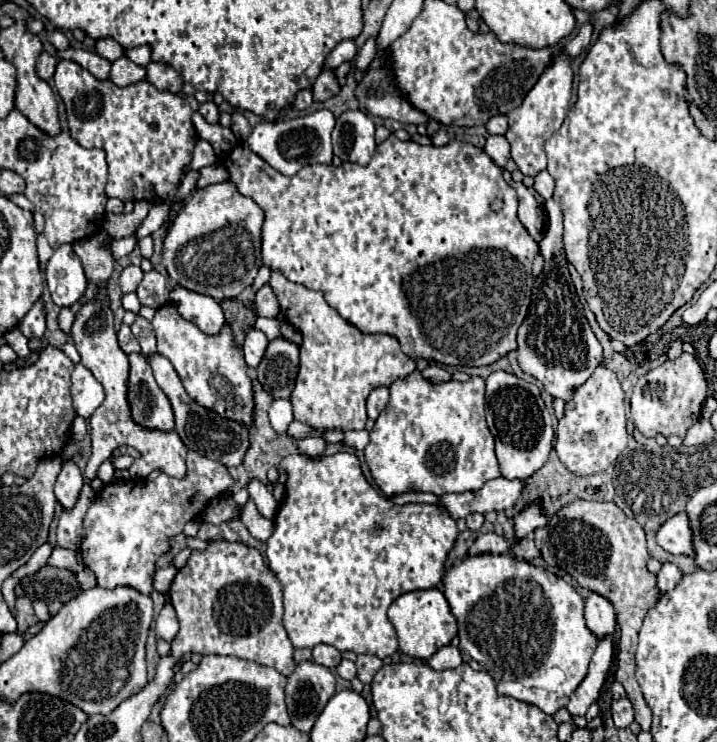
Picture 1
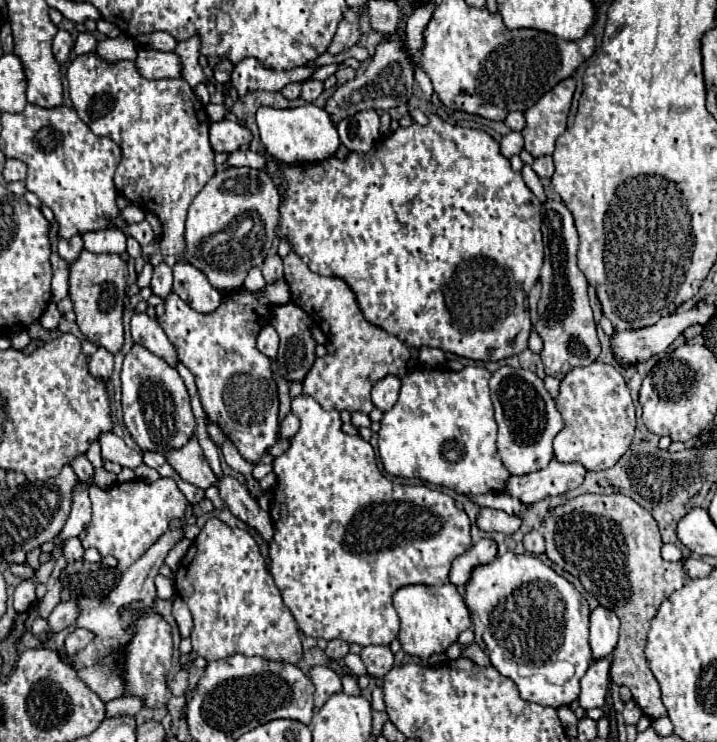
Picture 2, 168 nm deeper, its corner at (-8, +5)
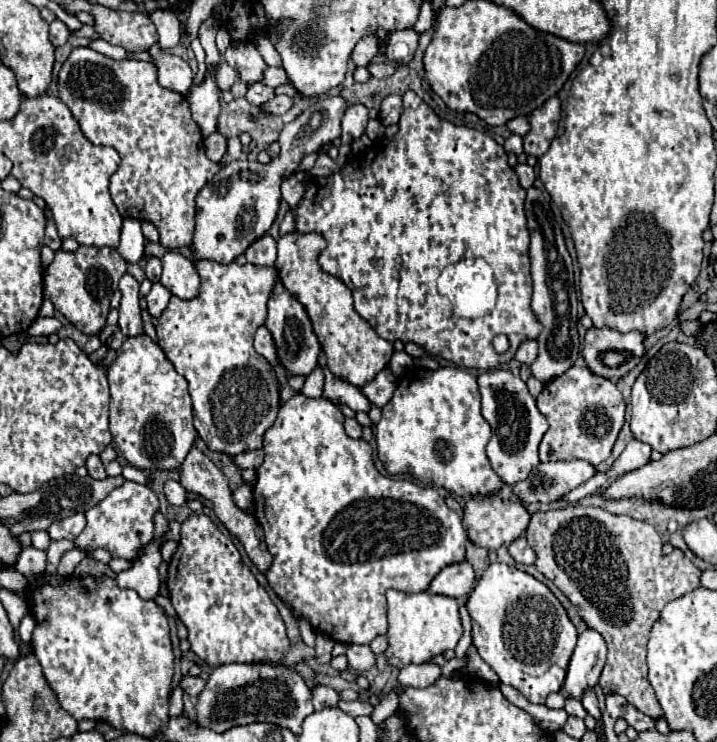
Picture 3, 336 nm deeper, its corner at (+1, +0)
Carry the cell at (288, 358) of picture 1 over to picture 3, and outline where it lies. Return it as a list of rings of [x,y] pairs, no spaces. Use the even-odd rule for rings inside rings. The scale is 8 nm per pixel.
[[[276,278],[274,290],[272,290],[270,298],[268,298],[266,326],[274,336],[274,342],[276,342],[276,348],[278,348],[278,358],[280,358],[282,366],[290,374],[308,376],[316,368],[316,360],[318,360],[318,354],[320,354],[320,344],[318,344],[318,338],[316,338],[316,334],[312,330],[312,322],[310,322],[304,306],[284,288],[280,278]]]

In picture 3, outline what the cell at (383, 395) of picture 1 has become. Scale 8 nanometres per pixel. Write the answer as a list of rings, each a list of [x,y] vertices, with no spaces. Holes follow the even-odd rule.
[[[384,368],[382,372],[376,374],[376,378],[374,378],[372,382],[368,382],[366,386],[362,386],[366,398],[368,398],[372,404],[380,406],[380,408],[388,404],[388,400],[392,398],[392,394],[394,394],[394,390],[396,390],[396,384],[394,384],[388,376],[394,376],[394,374],[392,374],[388,368]]]

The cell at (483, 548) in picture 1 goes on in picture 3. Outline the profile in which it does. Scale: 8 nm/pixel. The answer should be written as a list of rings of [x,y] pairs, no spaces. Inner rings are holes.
[[[468,562],[446,566],[430,584],[430,594],[442,594],[450,598],[466,598],[474,586],[474,570]]]

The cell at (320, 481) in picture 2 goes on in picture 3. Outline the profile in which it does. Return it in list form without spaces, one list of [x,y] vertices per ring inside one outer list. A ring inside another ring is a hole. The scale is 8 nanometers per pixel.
[[[296,392],[278,412],[278,418],[264,434],[264,462],[256,470],[256,484],[254,484],[254,516],[264,528],[268,550],[274,558],[272,568],[266,572],[266,578],[272,590],[284,598],[294,610],[296,618],[306,618],[316,632],[328,634],[330,638],[346,644],[370,644],[376,636],[386,634],[386,590],[394,586],[410,586],[410,592],[424,592],[434,576],[456,562],[464,562],[466,558],[466,530],[462,526],[460,516],[444,504],[444,498],[434,488],[420,488],[410,480],[382,476],[372,460],[372,446],[366,440],[354,440],[344,432],[344,414],[340,408],[324,398],[308,398],[302,392]]]

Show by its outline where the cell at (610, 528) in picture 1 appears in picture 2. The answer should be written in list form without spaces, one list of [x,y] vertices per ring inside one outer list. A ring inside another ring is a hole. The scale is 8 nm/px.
[[[585,493],[551,509],[545,515],[539,533],[547,543],[545,555],[567,573],[579,577],[583,587],[595,595],[599,603],[613,609],[621,621],[619,643],[611,659],[613,683],[627,685],[633,693],[633,701],[647,717],[665,717],[667,709],[661,701],[659,683],[647,667],[643,649],[649,623],[657,615],[659,605],[673,591],[681,589],[689,577],[685,577],[681,563],[661,559],[661,535],[653,515],[647,509],[641,509],[631,497],[619,493]]]

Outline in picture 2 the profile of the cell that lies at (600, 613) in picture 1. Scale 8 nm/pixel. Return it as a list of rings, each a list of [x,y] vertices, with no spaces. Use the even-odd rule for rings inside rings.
[[[599,605],[591,611],[591,649],[593,657],[609,657],[617,645],[619,639],[619,619],[617,615]]]

